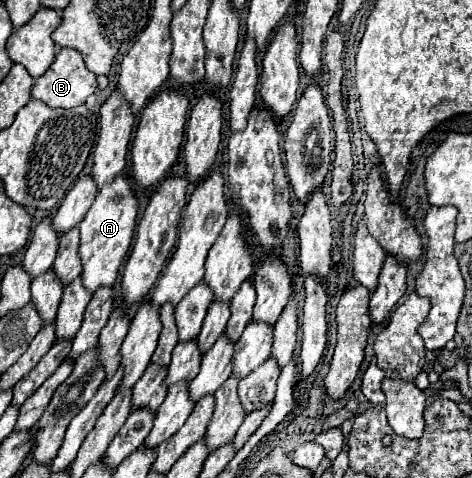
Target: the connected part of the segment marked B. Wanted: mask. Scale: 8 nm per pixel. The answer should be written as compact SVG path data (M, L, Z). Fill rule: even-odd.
M60 48L52 66L40 78L34 80L32 96L36 100L42 100L44 104L48 104L50 108L74 108L74 106L84 104L86 98L90 94L94 94L96 90L98 90L96 74L86 68L84 58L80 56L80 52L76 52L74 48Z

